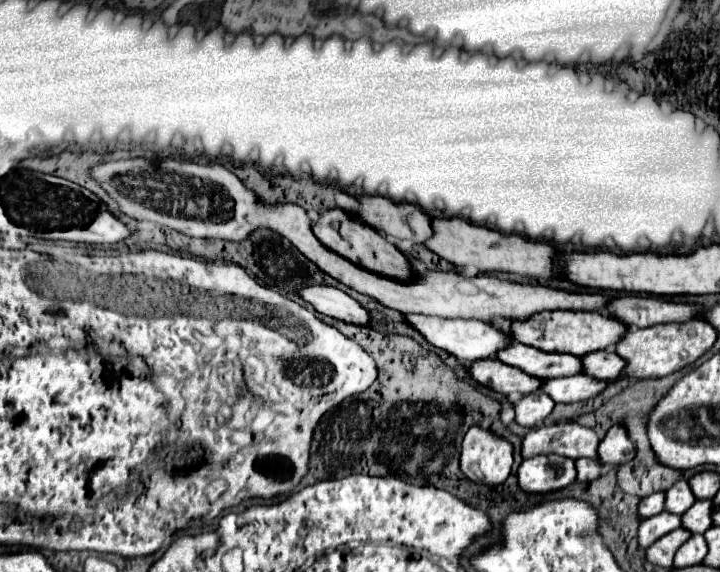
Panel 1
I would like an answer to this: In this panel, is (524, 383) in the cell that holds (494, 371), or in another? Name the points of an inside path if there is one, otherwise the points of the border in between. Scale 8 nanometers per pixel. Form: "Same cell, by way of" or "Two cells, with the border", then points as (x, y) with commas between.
Same cell, by way of (510, 380)

